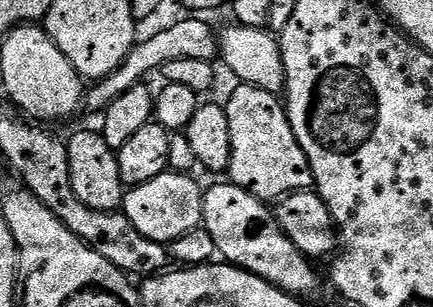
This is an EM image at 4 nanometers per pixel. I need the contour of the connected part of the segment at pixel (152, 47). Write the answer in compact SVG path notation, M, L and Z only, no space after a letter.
M179 20L168 28L160 30L156 36L148 40L140 39L127 55L125 63L113 74L104 76L102 80L94 85L95 88L86 93L85 104L91 110L106 109L118 96L127 89L140 83L151 71L162 69L163 65L173 60L209 60L214 61L219 56L219 41L217 32L214 32L203 20Z

